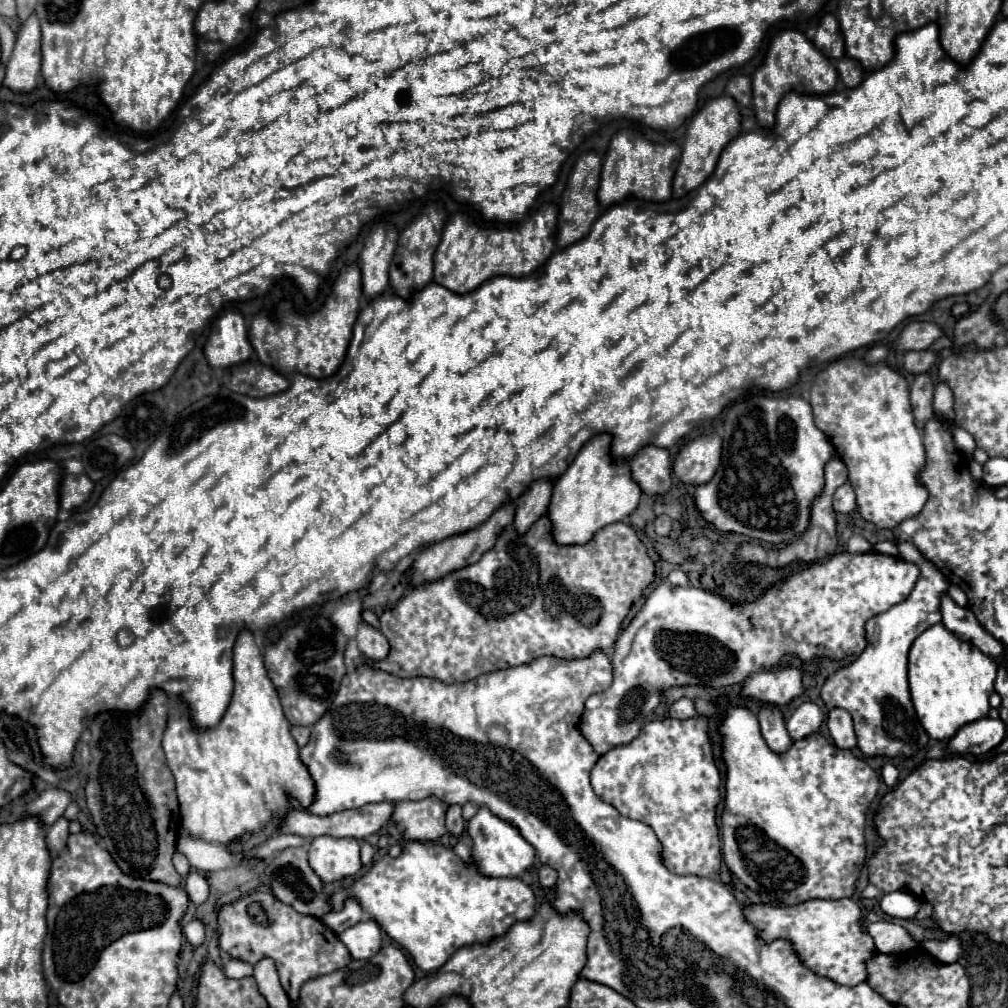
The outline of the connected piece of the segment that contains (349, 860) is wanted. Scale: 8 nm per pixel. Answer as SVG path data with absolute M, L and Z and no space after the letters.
M315 837L309 847L309 865L325 883L353 877L361 869L359 843L355 839Z

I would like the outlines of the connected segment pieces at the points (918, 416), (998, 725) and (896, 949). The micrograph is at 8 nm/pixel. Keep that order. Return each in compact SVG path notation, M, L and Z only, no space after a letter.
M921 373L915 377L911 385L911 407L915 415L915 425L923 431L925 421L933 419L933 379L927 373Z
M979 719L961 727L955 737L949 741L949 749L959 755L983 757L991 749L999 747L1007 737L1007 727L1001 719Z
M877 921L867 927L867 933L873 937L879 953L901 953L917 945L915 937L901 925L891 921Z

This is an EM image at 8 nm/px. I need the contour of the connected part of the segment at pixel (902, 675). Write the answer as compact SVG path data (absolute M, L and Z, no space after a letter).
M898 541L897 547L899 556L915 563L921 571L915 589L903 603L867 621L867 649L849 667L833 673L821 689L821 697L827 709L841 707L851 713L857 747L863 755L869 757L913 757L921 753L929 743L929 735L921 727L911 703L907 685L907 655L913 641L925 629L941 621L939 597L949 589L949 581L935 565L929 565L929 561L925 561L925 557L912 543Z

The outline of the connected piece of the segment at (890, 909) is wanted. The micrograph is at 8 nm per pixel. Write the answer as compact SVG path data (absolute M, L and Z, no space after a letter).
M893 891L893 893L885 893L879 901L883 913L887 913L889 917L895 917L895 919L911 919L919 907L921 907L921 901L911 895L909 891Z

